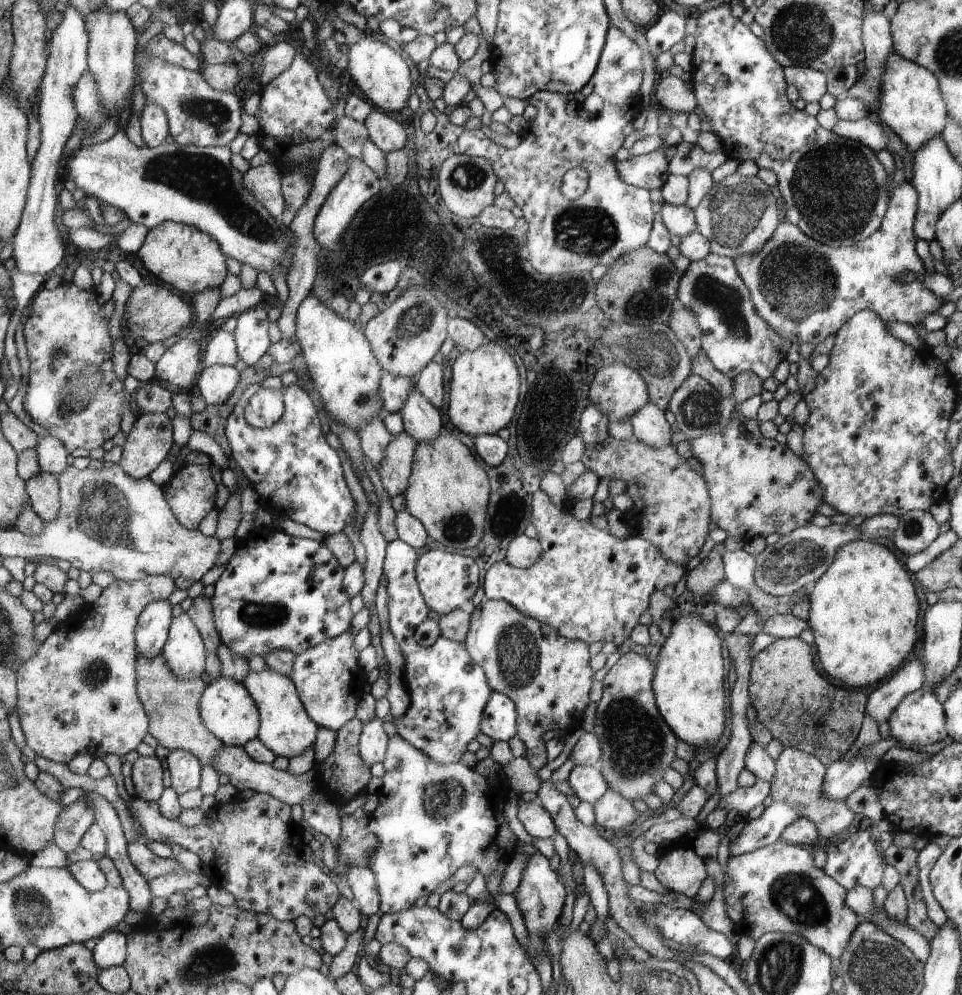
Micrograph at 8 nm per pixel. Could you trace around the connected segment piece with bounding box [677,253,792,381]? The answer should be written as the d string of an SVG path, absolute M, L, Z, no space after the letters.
M710 253L702 260L691 262L688 269L680 278L677 298L684 308L688 308L698 322L701 329L701 348L708 360L722 374L734 380L742 372L754 372L762 381L774 376L778 364L787 358L792 346L790 340L782 338L764 318L760 318L754 310L750 292L742 278L738 275L734 260L729 257L718 256Z

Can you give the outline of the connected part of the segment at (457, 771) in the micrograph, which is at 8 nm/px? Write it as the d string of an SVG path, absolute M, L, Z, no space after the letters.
M398 734L389 738L389 748L383 761L385 774L381 790L378 792L378 807L369 816L368 831L374 832L380 840L378 853L372 854L367 868L374 872L378 894L380 894L380 912L400 912L413 906L422 896L428 897L439 884L445 882L458 868L472 865L484 877L489 877L500 864L511 861L519 844L518 836L510 830L510 824L504 818L504 806L508 802L511 786L504 781L492 783L475 768L454 762L442 764L434 762L428 754L418 750L402 739Z

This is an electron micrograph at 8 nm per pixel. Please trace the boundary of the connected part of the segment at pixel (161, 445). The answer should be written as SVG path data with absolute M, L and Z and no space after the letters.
M164 413L140 414L128 434L118 465L132 478L148 478L172 448L172 422Z

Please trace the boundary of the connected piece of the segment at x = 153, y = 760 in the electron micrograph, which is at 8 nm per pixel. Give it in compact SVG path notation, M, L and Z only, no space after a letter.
M155 755L152 757L140 756L133 763L132 781L134 782L135 796L146 802L157 802L164 792L161 760Z

